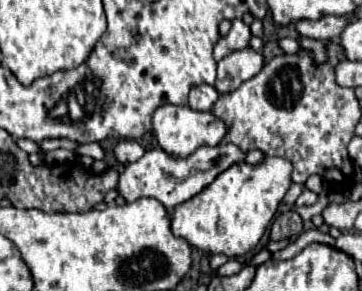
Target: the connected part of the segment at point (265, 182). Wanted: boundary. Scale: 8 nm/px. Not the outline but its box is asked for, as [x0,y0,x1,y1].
[169,158,293,258]

